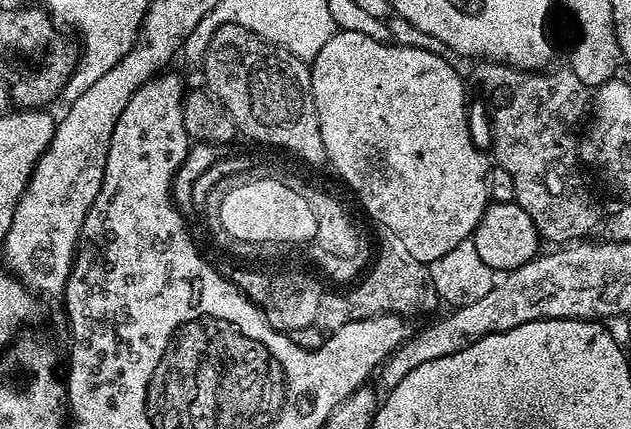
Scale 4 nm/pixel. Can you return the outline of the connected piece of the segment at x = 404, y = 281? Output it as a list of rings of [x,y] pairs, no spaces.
[[[385,238],[385,244],[377,243],[375,251],[377,260],[372,260],[363,278],[356,284],[355,294],[349,303],[337,303],[337,299],[321,303],[321,329],[332,333],[341,327],[341,319],[350,323],[356,319],[376,319],[379,315],[425,315],[439,306],[438,287],[429,276],[428,266],[417,266],[397,238]]]

